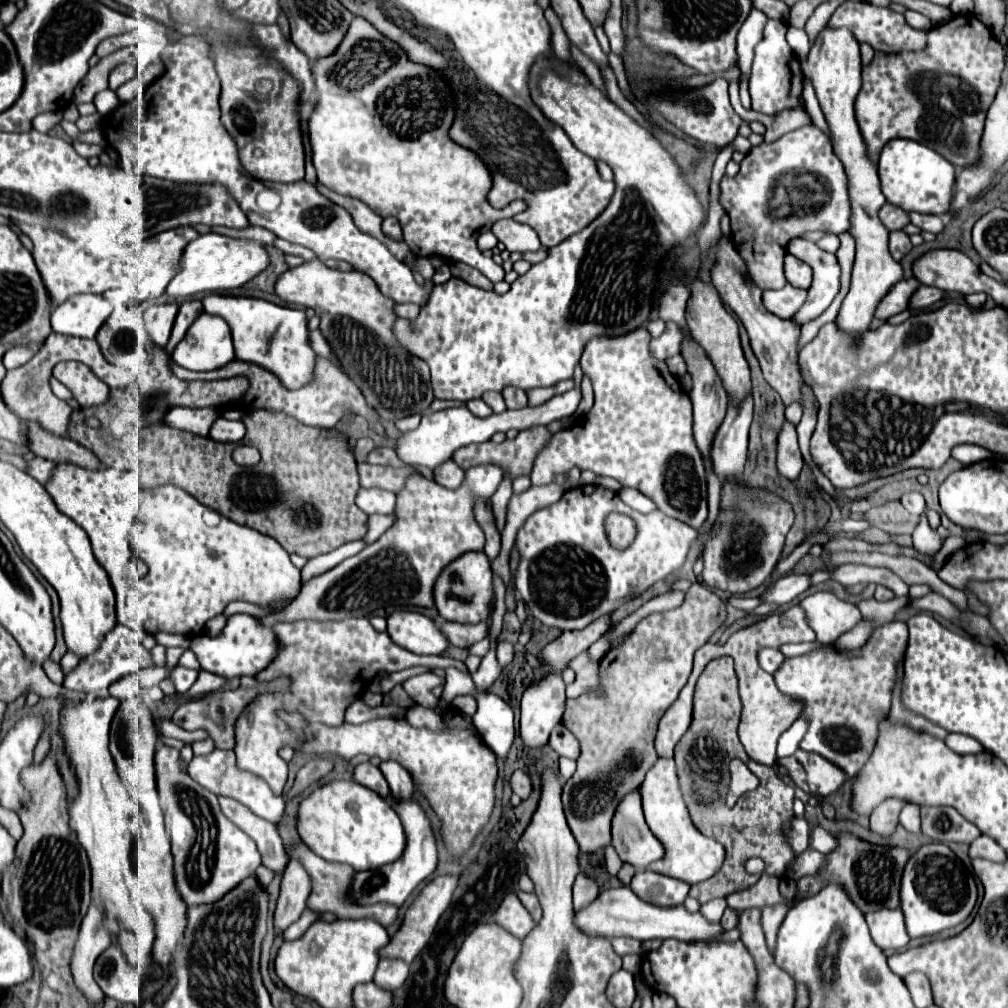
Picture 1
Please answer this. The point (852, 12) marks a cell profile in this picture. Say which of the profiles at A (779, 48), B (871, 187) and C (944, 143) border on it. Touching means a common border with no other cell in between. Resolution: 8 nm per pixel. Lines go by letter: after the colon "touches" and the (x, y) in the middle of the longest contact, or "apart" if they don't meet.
A: apart
B: touches (848, 29)
C: touches (904, 49)

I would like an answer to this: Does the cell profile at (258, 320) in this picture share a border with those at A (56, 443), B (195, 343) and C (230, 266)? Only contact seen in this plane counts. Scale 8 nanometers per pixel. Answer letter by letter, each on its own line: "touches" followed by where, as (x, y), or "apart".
A: apart
B: touches (228, 327)
C: touches (211, 293)

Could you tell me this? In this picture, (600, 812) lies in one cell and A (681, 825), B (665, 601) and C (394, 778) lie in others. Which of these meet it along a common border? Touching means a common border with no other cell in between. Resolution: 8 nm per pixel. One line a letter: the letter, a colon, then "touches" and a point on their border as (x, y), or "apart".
A: touches (646, 773)
B: touches (659, 611)
C: apart

